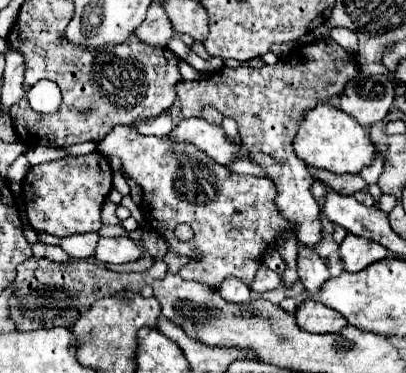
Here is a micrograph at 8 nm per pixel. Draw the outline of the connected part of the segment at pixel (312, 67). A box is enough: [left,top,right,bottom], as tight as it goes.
[177,37,357,247]

